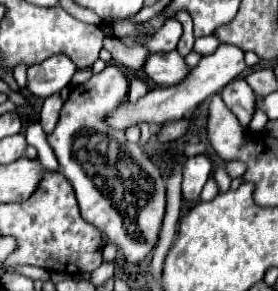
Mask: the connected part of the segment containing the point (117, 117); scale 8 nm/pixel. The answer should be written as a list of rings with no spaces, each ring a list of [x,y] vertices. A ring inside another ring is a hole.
[[[220,44],[214,54],[208,54],[200,60],[200,64],[190,72],[190,76],[176,86],[170,88],[154,88],[150,90],[144,98],[140,98],[136,104],[124,102],[118,110],[114,110],[106,120],[114,128],[128,128],[140,122],[150,122],[150,124],[164,124],[164,122],[174,122],[182,120],[188,112],[192,112],[202,100],[208,96],[220,92],[228,82],[236,80],[242,72],[246,70],[244,62],[244,52],[238,46],[232,44]]]

